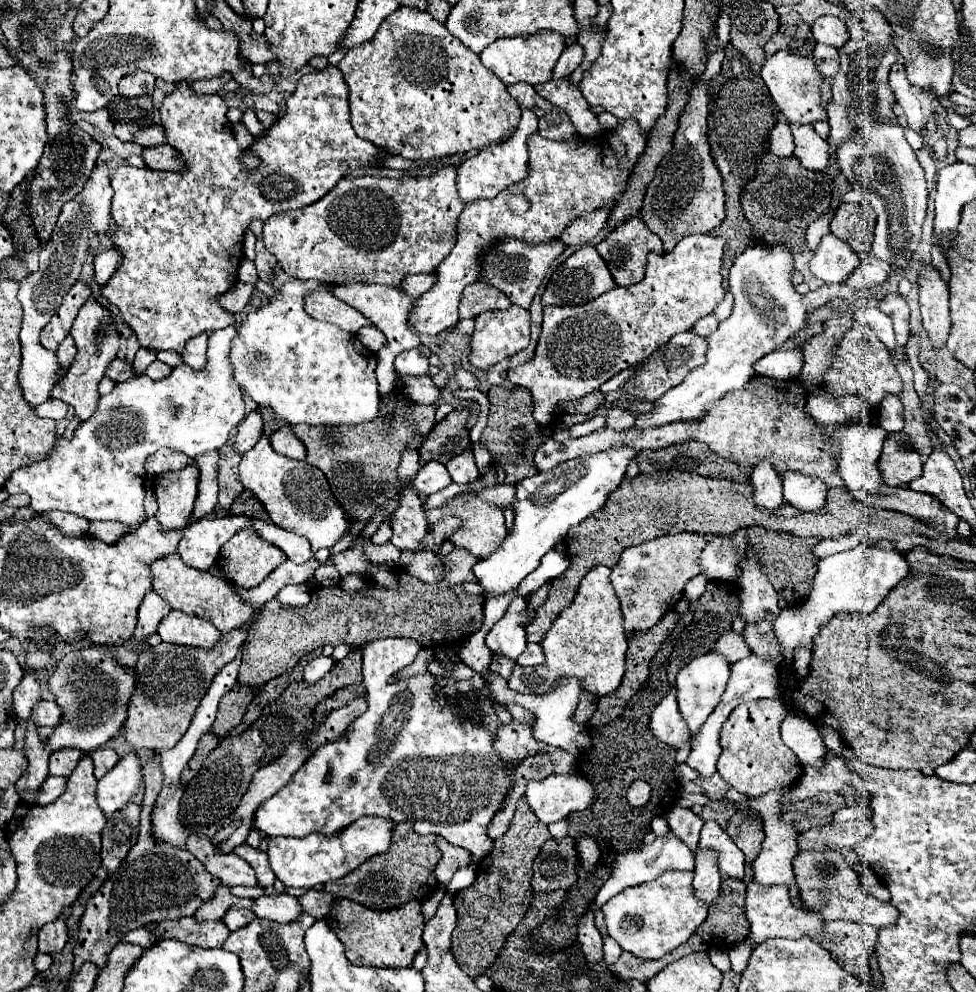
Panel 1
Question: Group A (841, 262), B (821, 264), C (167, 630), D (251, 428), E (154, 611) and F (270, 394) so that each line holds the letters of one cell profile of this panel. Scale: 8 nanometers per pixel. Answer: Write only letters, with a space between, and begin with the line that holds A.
A B
C
D
E
F

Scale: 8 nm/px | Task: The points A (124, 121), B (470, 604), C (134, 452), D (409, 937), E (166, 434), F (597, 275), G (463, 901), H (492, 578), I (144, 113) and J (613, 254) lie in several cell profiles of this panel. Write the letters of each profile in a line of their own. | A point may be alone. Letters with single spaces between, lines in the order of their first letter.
A I
B
C E
D
F
G
H
J

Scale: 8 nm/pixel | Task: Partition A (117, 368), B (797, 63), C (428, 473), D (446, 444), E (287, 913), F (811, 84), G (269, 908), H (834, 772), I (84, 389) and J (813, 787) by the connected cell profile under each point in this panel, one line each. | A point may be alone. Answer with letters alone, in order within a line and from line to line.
A
B F
C
D
E G
H J
I

